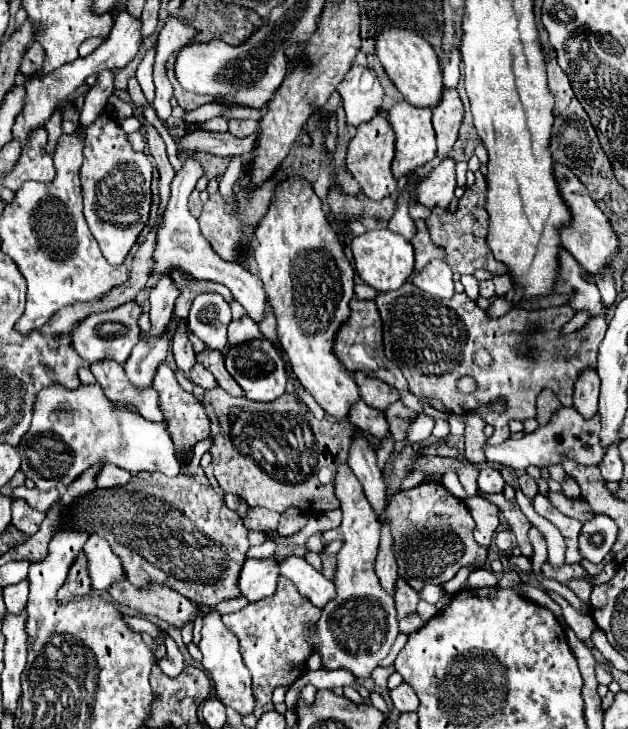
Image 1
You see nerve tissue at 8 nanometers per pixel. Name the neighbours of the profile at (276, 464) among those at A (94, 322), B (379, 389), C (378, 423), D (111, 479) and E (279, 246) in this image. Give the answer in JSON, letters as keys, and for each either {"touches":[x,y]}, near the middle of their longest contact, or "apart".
{"A":"apart","B":"apart","C":{"touches":[352,423]},"D":"apart","E":{"touches":[336,420]}}

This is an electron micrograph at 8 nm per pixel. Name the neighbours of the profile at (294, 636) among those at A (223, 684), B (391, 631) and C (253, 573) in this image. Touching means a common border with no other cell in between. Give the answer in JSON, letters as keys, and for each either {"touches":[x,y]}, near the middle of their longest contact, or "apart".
{"A":{"touches":[241,656]},"B":{"touches":[310,643]},"C":{"touches":[267,596]}}

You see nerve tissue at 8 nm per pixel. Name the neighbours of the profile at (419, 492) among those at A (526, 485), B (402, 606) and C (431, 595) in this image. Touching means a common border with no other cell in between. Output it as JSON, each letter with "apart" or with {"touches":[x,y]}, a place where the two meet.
{"A":"apart","B":{"touches":[408,584]},"C":{"touches":[429,583]}}

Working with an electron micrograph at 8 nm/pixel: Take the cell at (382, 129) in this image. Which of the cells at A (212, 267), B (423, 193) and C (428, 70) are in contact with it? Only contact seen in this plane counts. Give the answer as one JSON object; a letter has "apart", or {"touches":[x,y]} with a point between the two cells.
{"A":"apart","B":"apart","C":"apart"}

